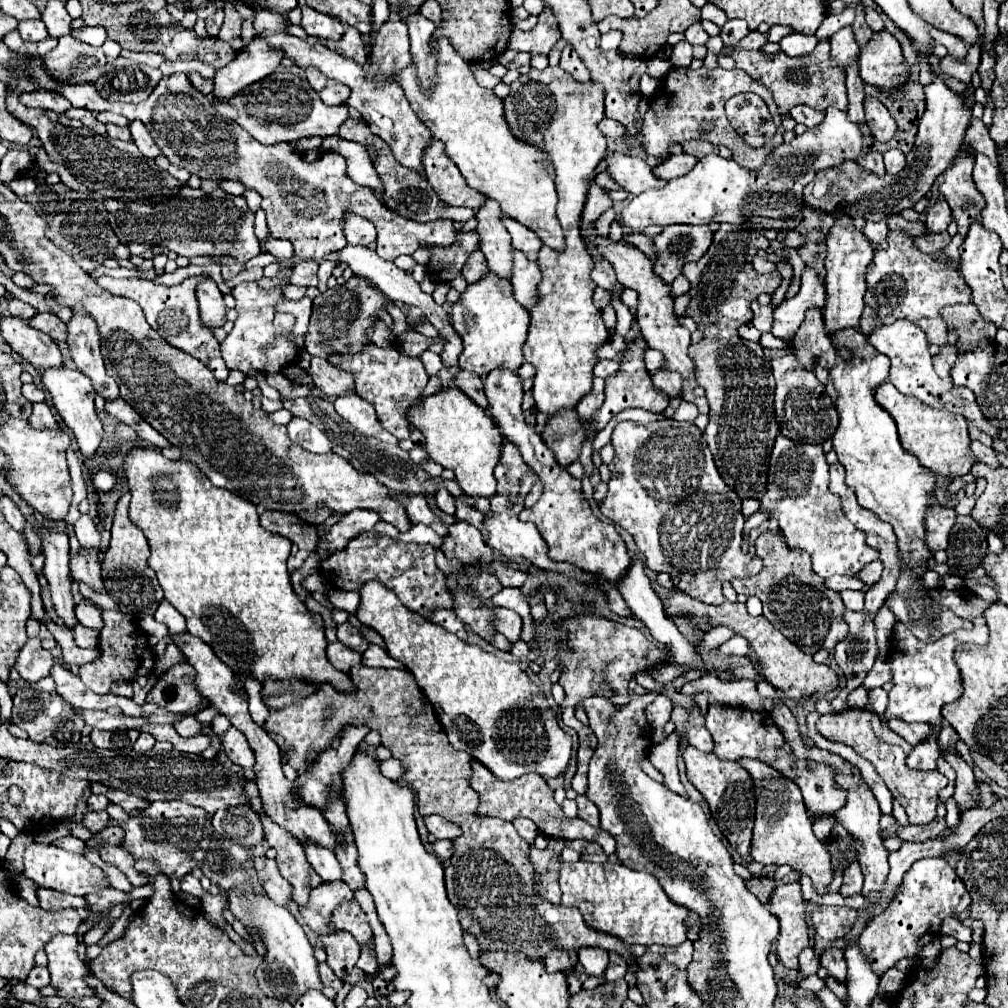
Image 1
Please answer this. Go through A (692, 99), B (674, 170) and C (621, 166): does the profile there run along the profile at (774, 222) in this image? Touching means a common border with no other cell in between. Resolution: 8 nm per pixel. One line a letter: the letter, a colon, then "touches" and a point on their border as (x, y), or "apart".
A: touches (761, 167)
B: touches (683, 174)
C: touches (650, 188)

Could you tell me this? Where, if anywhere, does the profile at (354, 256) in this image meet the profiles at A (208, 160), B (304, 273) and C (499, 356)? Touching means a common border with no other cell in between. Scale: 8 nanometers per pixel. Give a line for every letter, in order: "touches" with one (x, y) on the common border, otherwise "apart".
A: touches (383, 258)
B: apart
C: touches (460, 339)

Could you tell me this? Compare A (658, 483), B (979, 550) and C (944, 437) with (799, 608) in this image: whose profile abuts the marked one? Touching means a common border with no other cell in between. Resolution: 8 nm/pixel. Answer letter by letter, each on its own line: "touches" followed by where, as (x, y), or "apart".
A: touches (754, 574)
B: apart
C: apart

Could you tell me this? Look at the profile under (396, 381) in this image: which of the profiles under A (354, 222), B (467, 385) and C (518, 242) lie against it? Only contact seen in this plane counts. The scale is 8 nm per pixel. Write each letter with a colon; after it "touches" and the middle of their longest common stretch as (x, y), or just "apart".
A: apart
B: apart
C: apart

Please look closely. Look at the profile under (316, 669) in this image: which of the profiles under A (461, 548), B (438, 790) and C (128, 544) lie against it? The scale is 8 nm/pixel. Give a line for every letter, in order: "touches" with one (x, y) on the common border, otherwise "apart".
A: apart
B: touches (341, 692)
C: touches (147, 544)

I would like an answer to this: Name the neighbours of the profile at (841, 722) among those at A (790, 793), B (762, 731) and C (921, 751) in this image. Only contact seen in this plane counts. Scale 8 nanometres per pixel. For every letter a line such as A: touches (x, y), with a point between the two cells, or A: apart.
A: apart
B: apart
C: touches (915, 769)

